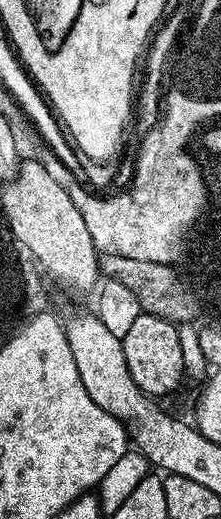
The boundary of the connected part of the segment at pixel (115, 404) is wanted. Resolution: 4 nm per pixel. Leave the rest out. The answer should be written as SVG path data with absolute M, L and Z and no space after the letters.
M89 313L78 314L66 324L69 347L73 359L76 360L77 371L80 372L81 383L92 400L110 415L120 420L123 420L126 414L140 418L144 412L152 410L155 399L144 393L136 384L136 380L132 380L127 361L124 360L121 338L113 336L95 313Z

